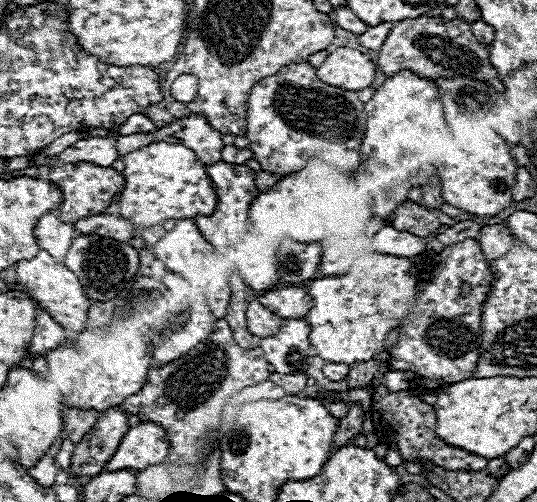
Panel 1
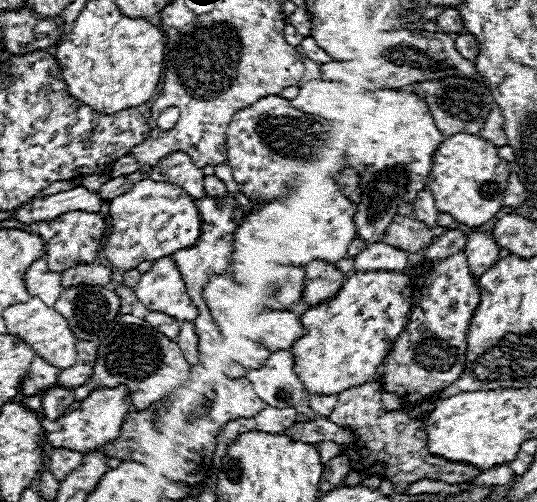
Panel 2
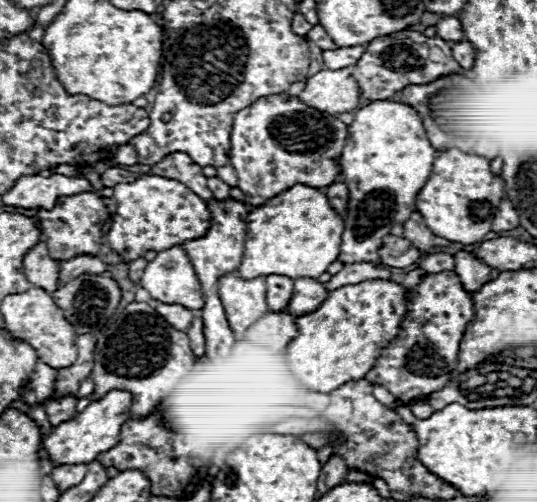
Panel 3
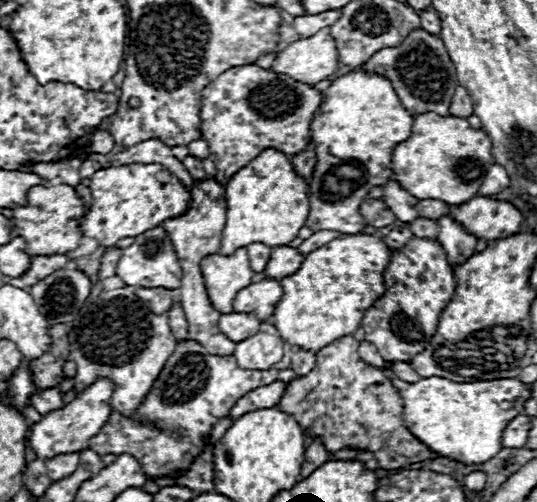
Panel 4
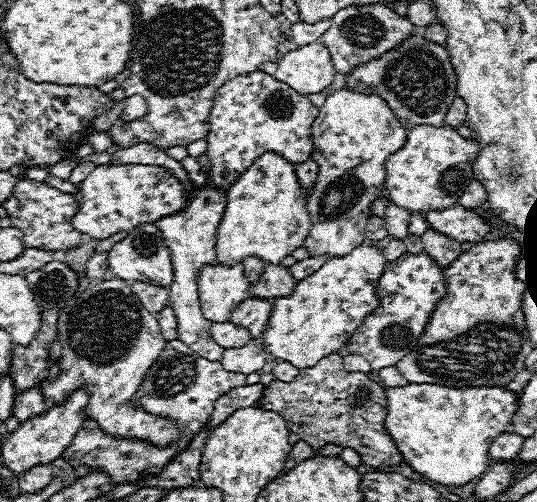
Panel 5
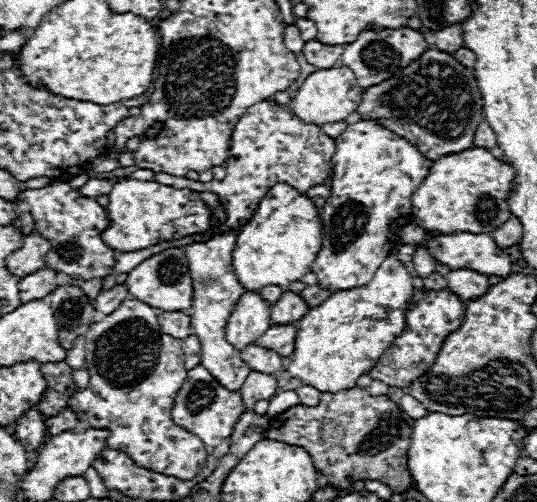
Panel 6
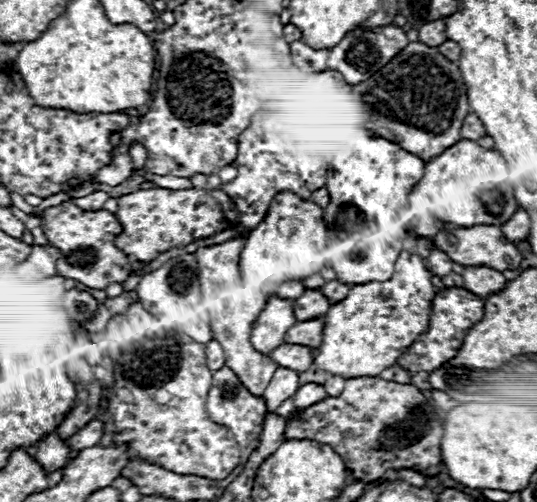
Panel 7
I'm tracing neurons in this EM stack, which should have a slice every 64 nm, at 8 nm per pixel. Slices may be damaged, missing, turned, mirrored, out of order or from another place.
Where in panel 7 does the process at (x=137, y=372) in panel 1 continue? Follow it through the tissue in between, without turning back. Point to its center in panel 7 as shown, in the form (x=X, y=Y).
(x=94, y=468)

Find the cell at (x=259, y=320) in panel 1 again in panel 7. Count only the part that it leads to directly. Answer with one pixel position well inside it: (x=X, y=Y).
(x=295, y=356)

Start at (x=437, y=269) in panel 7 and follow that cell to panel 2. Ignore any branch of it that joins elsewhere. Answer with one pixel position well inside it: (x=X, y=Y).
(x=424, y=205)

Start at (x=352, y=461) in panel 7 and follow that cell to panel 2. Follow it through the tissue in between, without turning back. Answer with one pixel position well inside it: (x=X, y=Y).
(x=392, y=445)

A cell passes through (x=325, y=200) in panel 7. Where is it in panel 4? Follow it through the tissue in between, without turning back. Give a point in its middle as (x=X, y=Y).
(x=305, y=163)

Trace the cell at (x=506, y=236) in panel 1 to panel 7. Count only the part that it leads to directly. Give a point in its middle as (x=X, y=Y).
(x=482, y=282)

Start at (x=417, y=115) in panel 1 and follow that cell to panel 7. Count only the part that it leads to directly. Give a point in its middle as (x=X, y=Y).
(x=367, y=183)

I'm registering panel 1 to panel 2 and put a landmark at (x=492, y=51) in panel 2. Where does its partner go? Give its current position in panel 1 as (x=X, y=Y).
(x=506, y=44)

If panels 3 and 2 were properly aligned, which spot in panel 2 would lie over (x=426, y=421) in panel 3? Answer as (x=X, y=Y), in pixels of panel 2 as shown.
(x=433, y=412)

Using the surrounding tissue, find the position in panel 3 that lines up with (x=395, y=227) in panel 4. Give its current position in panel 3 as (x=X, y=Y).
(x=415, y=265)

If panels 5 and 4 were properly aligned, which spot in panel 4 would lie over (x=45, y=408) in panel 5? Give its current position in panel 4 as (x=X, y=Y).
(x=65, y=406)

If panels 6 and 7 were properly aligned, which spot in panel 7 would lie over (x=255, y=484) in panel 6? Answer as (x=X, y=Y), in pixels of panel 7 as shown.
(x=285, y=480)

